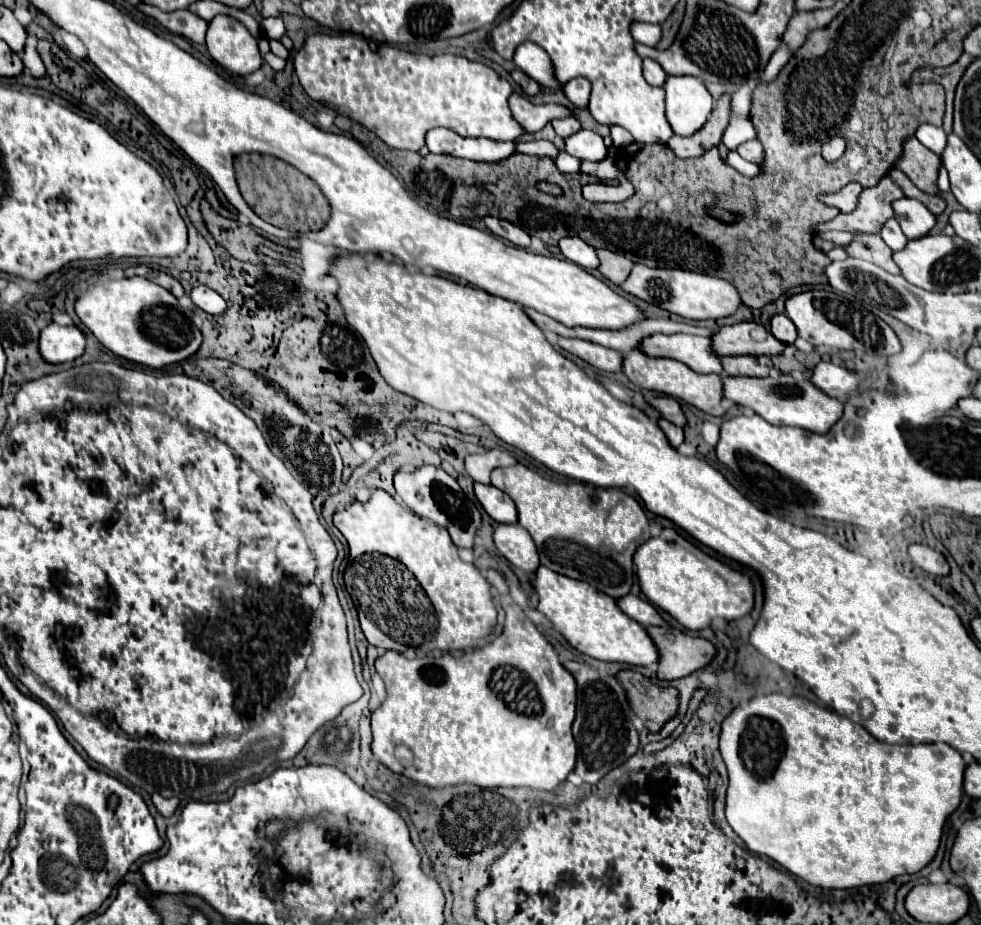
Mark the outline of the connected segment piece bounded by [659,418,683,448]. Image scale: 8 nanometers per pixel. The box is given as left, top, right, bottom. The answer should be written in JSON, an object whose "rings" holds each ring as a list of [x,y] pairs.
{"rings":[[[661,418],[661,420],[659,420],[659,428],[665,432],[665,436],[667,436],[667,440],[669,440],[669,444],[671,444],[673,448],[677,448],[677,446],[683,442],[683,428],[681,428],[681,426],[675,426],[675,424],[665,422],[665,420]]]}

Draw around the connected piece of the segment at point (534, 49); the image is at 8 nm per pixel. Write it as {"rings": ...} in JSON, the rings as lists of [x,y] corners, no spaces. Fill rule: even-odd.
{"rings":[[[523,42],[515,50],[513,62],[517,64],[519,70],[529,74],[539,84],[551,86],[551,88],[561,88],[561,86],[557,86],[557,82],[553,82],[553,70],[549,70],[549,56],[539,46],[533,46],[531,42]]]}

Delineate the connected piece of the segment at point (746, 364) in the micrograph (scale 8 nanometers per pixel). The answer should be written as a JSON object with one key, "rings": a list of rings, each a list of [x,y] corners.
{"rings":[[[725,356],[721,362],[729,376],[769,376],[773,368],[769,356]]]}

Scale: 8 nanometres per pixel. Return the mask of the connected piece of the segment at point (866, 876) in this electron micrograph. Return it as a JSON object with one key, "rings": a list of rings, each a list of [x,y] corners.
{"rings":[[[767,694],[755,696],[749,702],[737,706],[729,718],[723,722],[721,742],[719,742],[721,756],[725,760],[729,772],[729,790],[727,790],[727,822],[737,832],[737,836],[747,844],[747,848],[755,854],[767,856],[781,864],[789,874],[803,878],[805,882],[827,888],[827,890],[845,890],[845,888],[859,888],[859,886],[873,886],[893,880],[901,874],[915,874],[925,868],[937,854],[943,826],[949,814],[957,810],[961,804],[961,786],[963,786],[963,772],[965,762],[961,754],[957,754],[951,746],[937,744],[917,744],[917,746],[893,746],[875,740],[861,724],[851,722],[849,718],[835,714],[827,708],[817,706],[801,696],[785,696],[785,694]]]}

